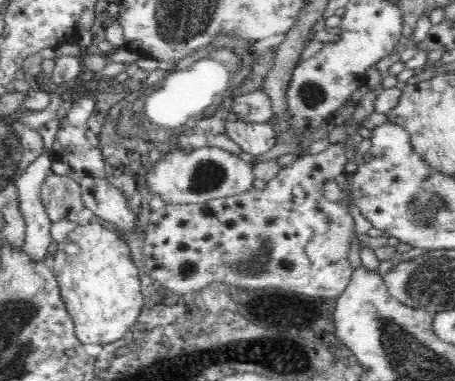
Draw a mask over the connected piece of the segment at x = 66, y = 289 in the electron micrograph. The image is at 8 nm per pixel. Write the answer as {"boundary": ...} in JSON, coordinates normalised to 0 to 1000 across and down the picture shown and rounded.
{"boundary":[[[218,585],[169,588],[127,640],[112,706],[178,900],[257,898],[301,845],[314,808],[310,738],[284,646],[253,609]]]}

